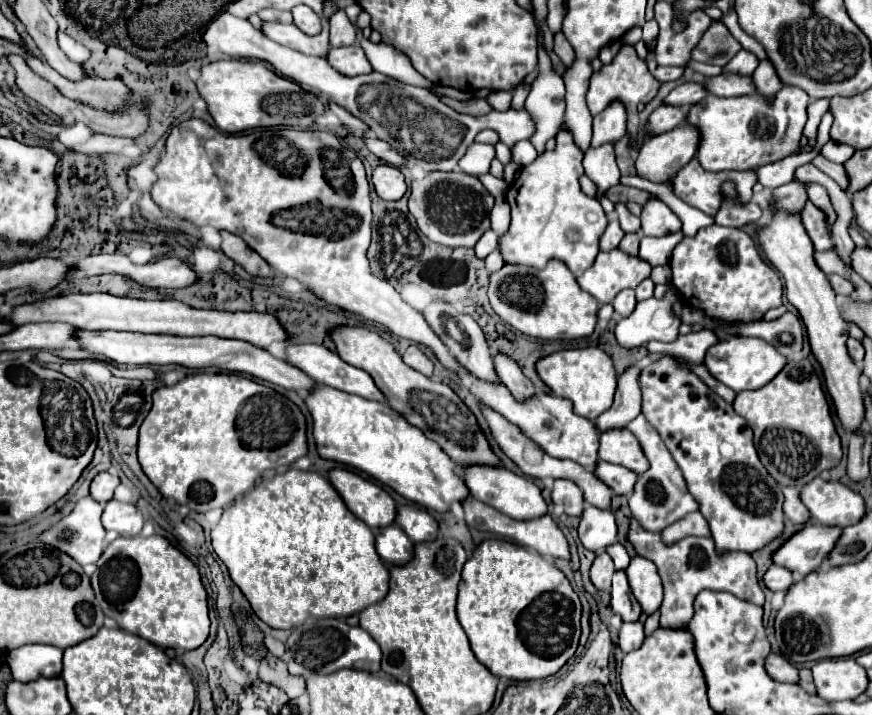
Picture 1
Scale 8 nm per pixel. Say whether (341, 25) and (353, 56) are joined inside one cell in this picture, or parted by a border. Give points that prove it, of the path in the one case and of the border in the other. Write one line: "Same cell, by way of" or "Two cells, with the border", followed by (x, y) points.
Two cells, with the border (330, 46), (341, 47), (343, 44), (352, 46), (353, 44), (356, 44), (358, 42)

